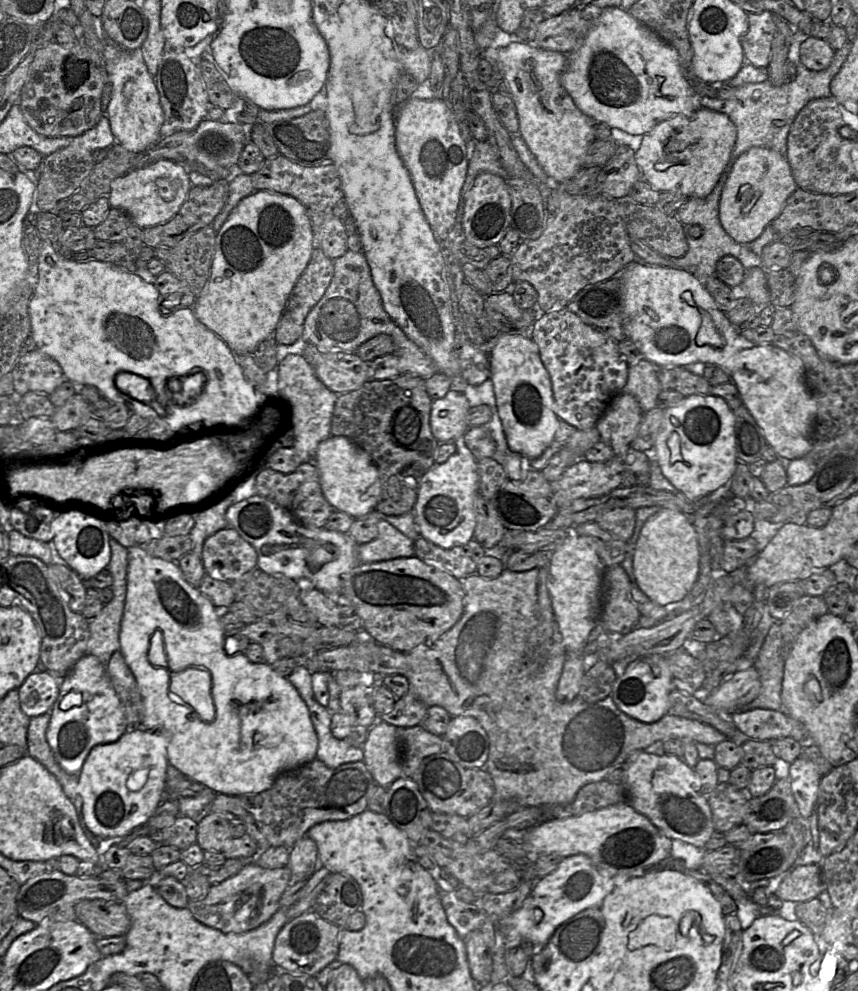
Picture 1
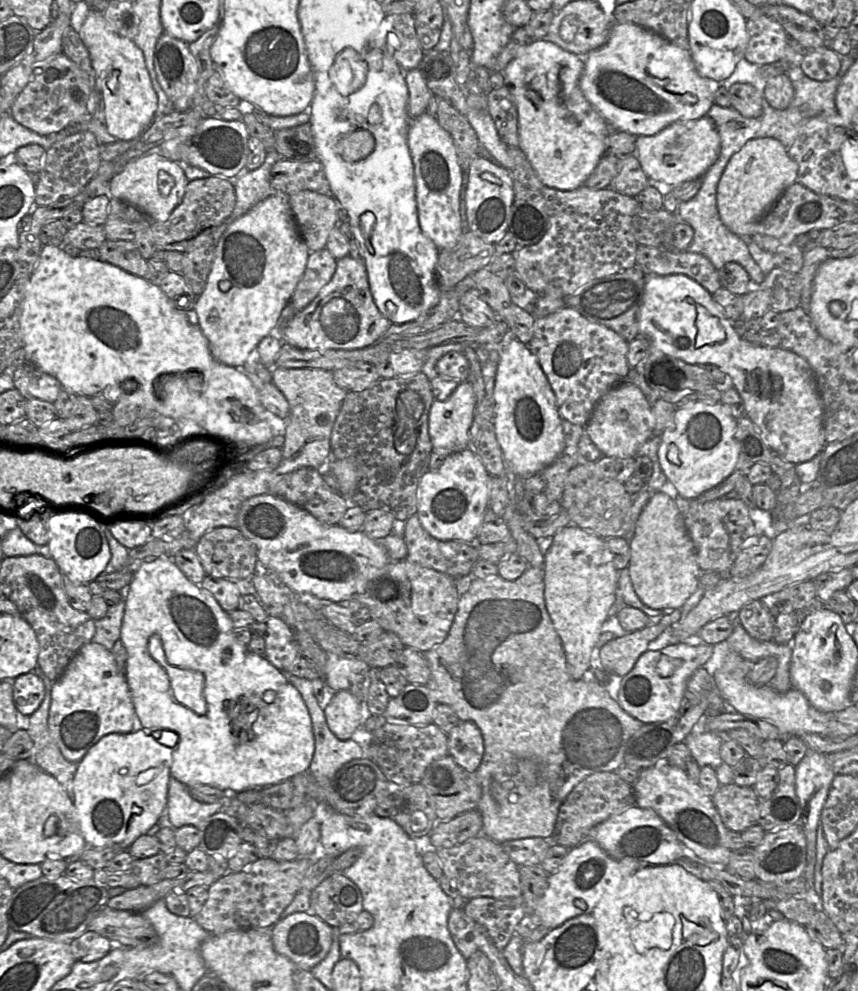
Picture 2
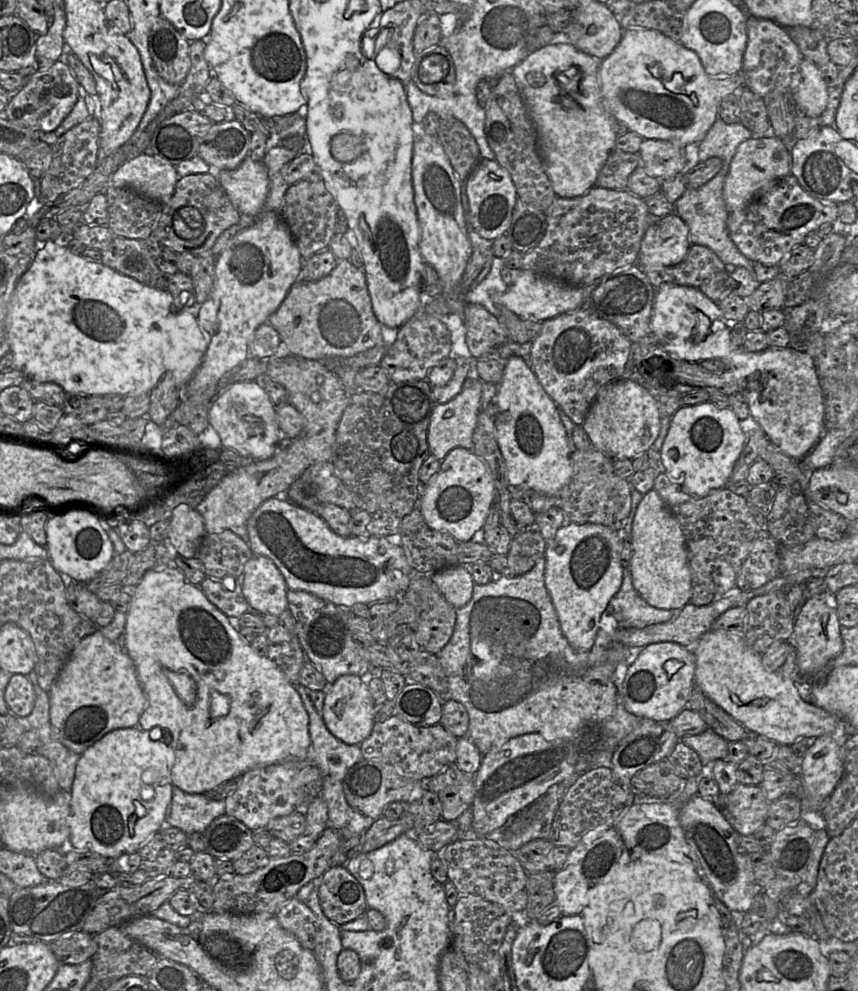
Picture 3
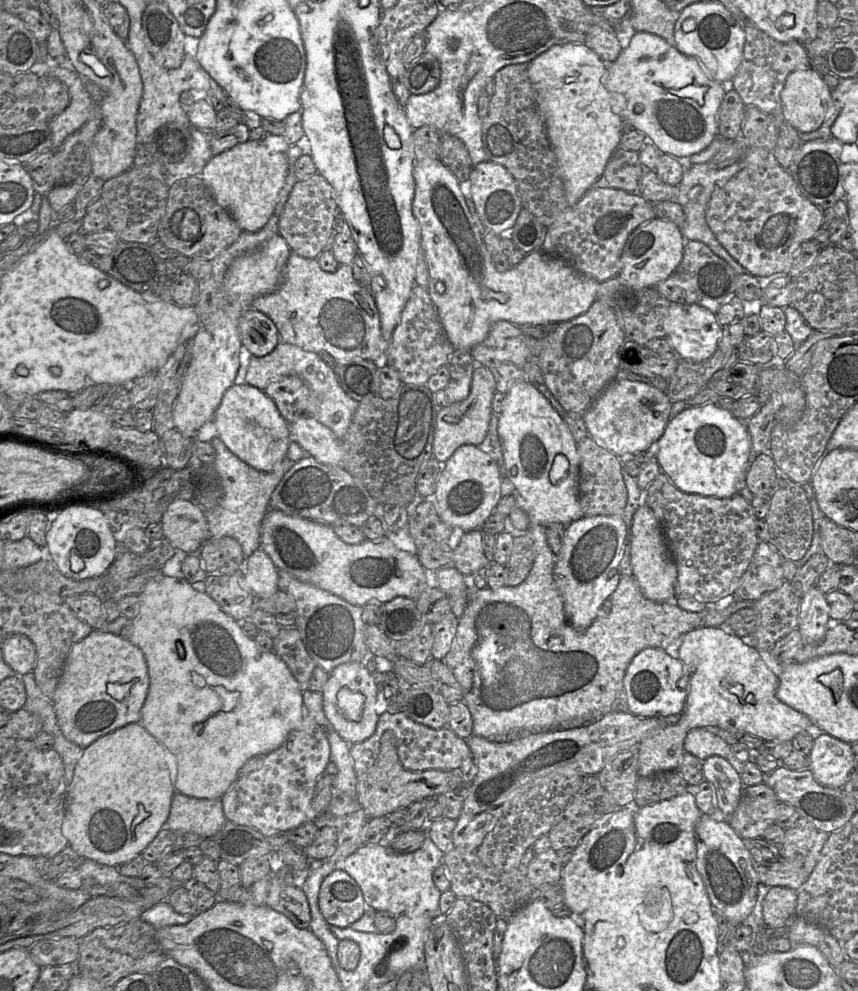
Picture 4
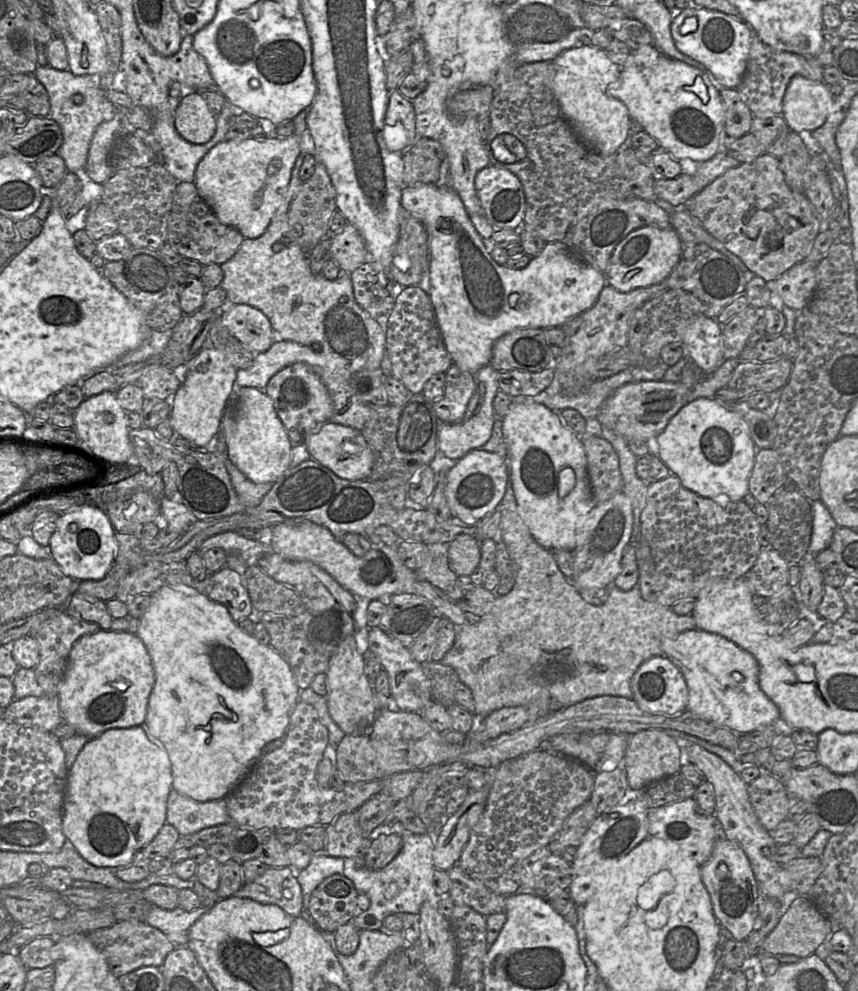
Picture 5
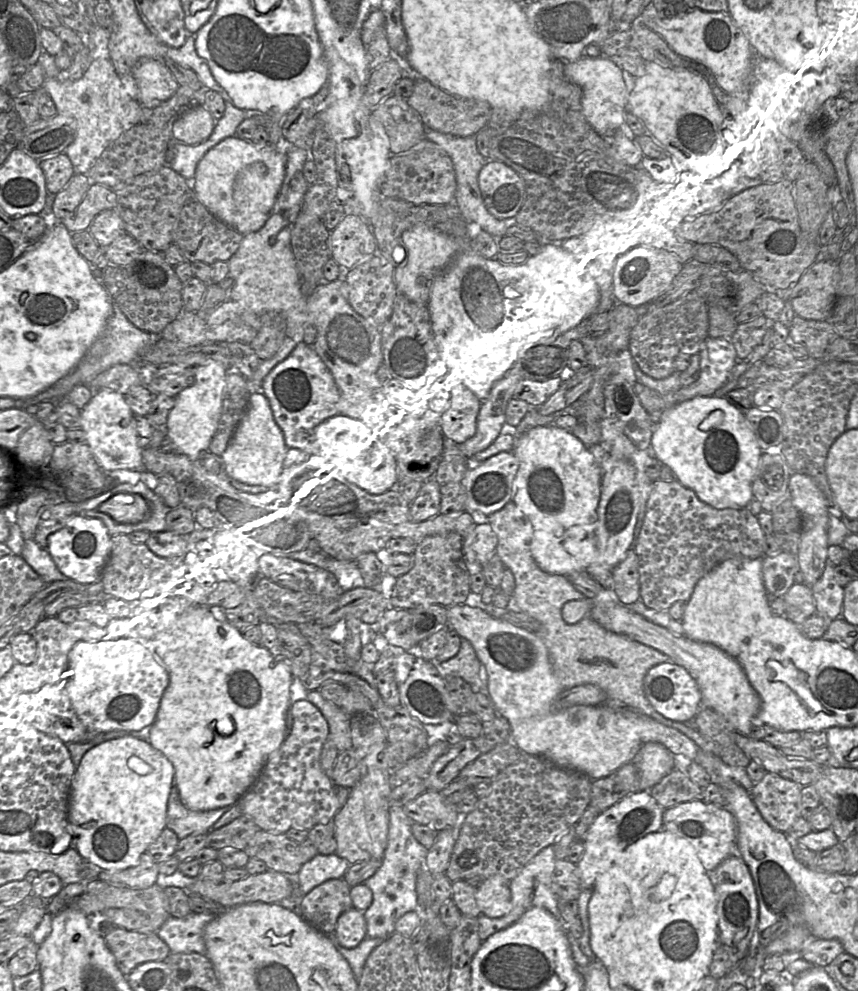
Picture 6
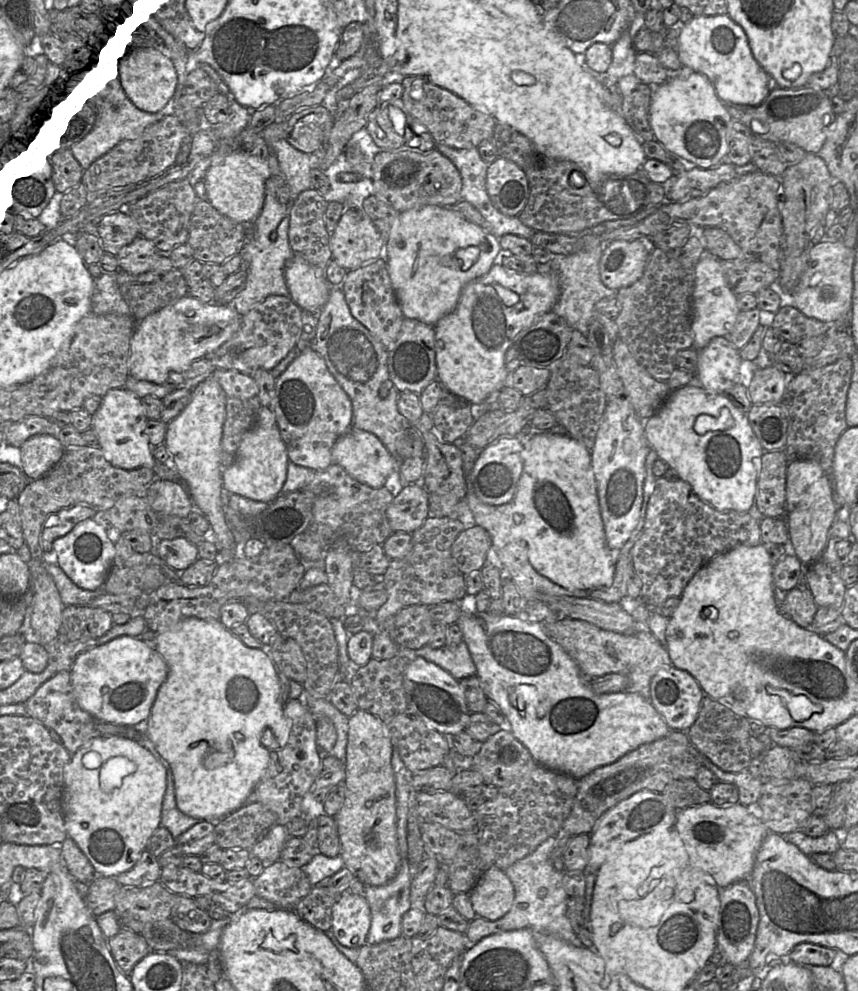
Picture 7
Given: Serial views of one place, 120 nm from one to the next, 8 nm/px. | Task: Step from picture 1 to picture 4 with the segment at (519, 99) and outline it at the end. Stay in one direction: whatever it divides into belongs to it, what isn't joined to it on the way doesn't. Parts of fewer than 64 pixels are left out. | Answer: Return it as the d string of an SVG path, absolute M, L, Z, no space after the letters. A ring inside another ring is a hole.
M555 43L528 63L528 74L537 104L557 158L567 201L576 204L602 177L606 164L620 146L622 117L616 112L616 99L605 86L607 64L583 43Z

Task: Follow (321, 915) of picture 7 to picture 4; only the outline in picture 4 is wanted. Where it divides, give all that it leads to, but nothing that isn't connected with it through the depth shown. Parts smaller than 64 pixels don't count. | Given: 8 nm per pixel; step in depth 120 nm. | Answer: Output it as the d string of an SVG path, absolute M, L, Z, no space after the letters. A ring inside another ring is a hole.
M337 868L321 883L318 906L329 925L349 927L364 914L364 899L357 882Z

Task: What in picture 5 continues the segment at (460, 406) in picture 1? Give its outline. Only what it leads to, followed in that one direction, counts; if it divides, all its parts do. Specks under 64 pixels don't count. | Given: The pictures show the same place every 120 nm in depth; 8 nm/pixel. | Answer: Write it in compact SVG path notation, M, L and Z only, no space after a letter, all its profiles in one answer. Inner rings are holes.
M491 365L484 366L475 375L475 392L471 397L461 422L444 423L437 418L437 451L451 460L459 460L475 449L481 449L492 435L495 422L493 401L499 389L499 371Z

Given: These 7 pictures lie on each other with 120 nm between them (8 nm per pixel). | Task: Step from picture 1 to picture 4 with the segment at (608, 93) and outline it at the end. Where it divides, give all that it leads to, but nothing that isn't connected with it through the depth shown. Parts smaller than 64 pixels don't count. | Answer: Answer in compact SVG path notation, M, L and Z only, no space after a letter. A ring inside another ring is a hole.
M636 31L629 45L622 49L617 59L607 66L605 86L616 99L616 112L620 114L623 119L628 120L633 125L634 129L643 133L648 141L661 153L668 154L674 158L687 158L707 148L718 134L718 113L726 93L725 86L714 81L695 57L682 54L675 46L671 46L658 35L644 31Z

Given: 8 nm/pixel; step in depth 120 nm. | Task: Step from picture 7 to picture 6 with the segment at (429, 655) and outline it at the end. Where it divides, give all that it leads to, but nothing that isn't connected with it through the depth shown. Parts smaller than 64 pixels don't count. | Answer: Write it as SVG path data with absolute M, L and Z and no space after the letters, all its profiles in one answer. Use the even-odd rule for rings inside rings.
M462 639L460 650L454 657L444 662L435 662L435 664L444 678L448 676L461 677L475 691L487 691L488 679L485 668L468 640Z

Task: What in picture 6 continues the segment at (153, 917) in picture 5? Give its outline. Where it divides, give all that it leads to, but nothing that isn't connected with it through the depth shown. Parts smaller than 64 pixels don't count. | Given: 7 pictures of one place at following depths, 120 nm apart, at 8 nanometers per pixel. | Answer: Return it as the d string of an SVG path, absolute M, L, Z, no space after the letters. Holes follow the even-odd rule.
M191 912L183 918L169 918L157 930L157 935L169 947L171 953L199 953L206 955L206 945L203 938L203 929L207 923L215 918L216 914Z

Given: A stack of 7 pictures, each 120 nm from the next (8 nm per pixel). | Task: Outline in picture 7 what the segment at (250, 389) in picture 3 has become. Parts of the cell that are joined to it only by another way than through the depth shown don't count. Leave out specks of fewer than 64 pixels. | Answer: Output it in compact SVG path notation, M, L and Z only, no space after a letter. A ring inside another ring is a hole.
M261 406L253 426L243 436L234 462L223 468L222 486L227 493L271 502L280 493L287 476L289 459L281 438L275 415L270 407Z

